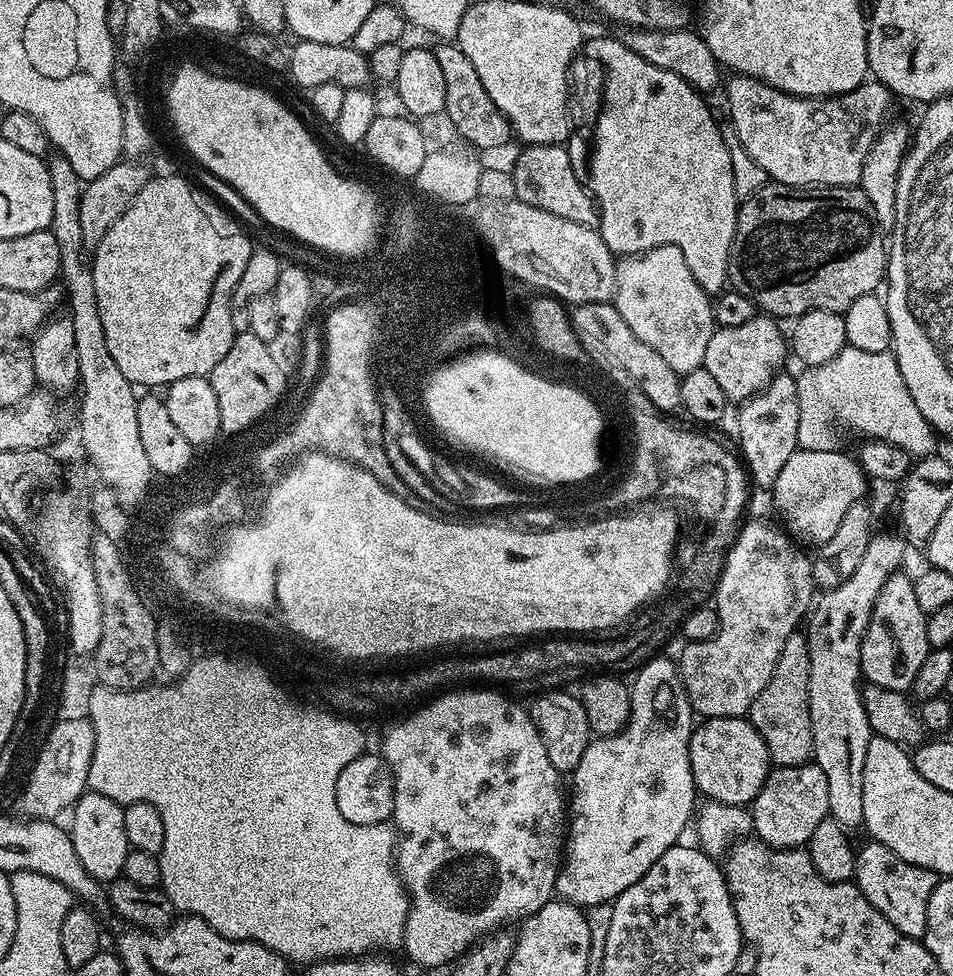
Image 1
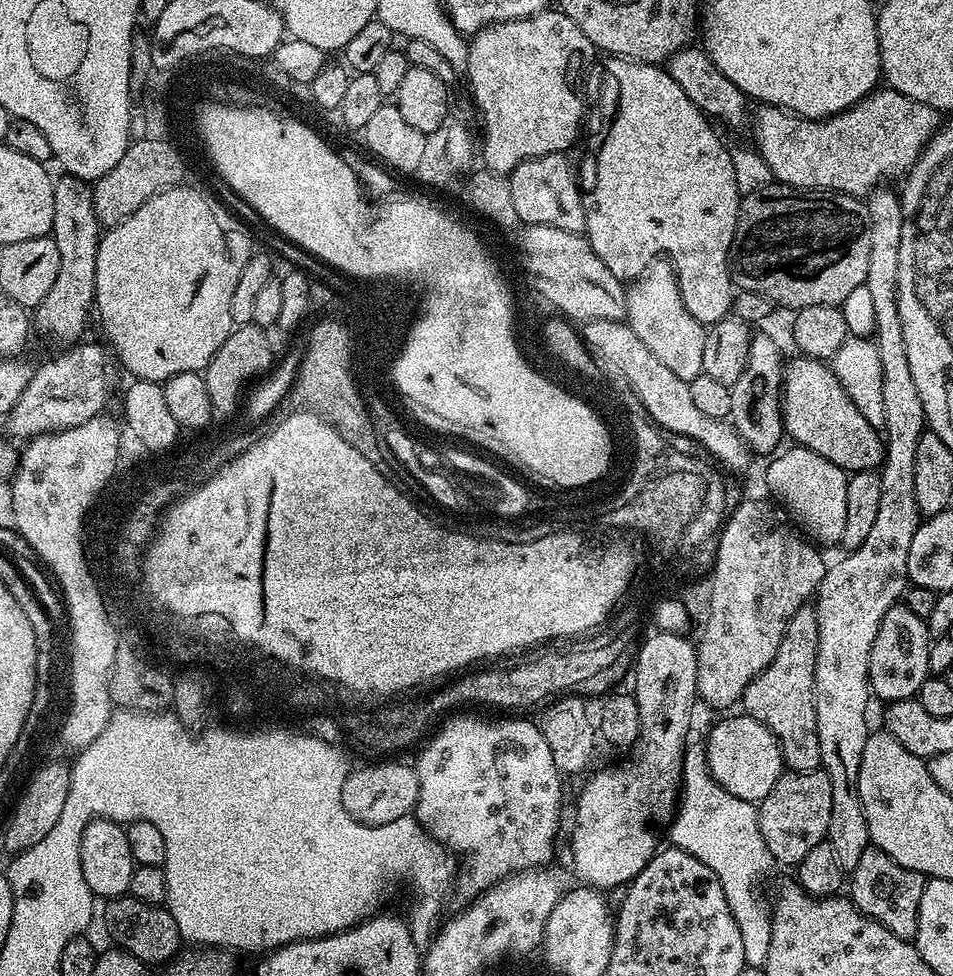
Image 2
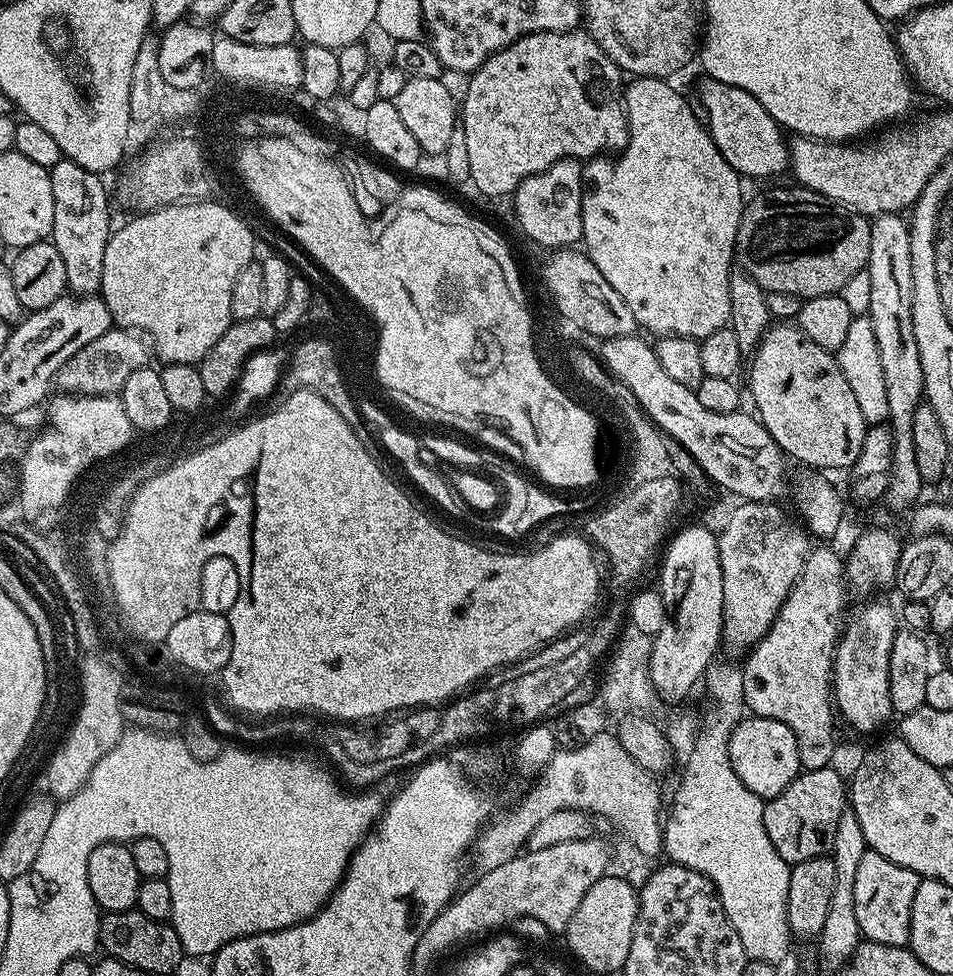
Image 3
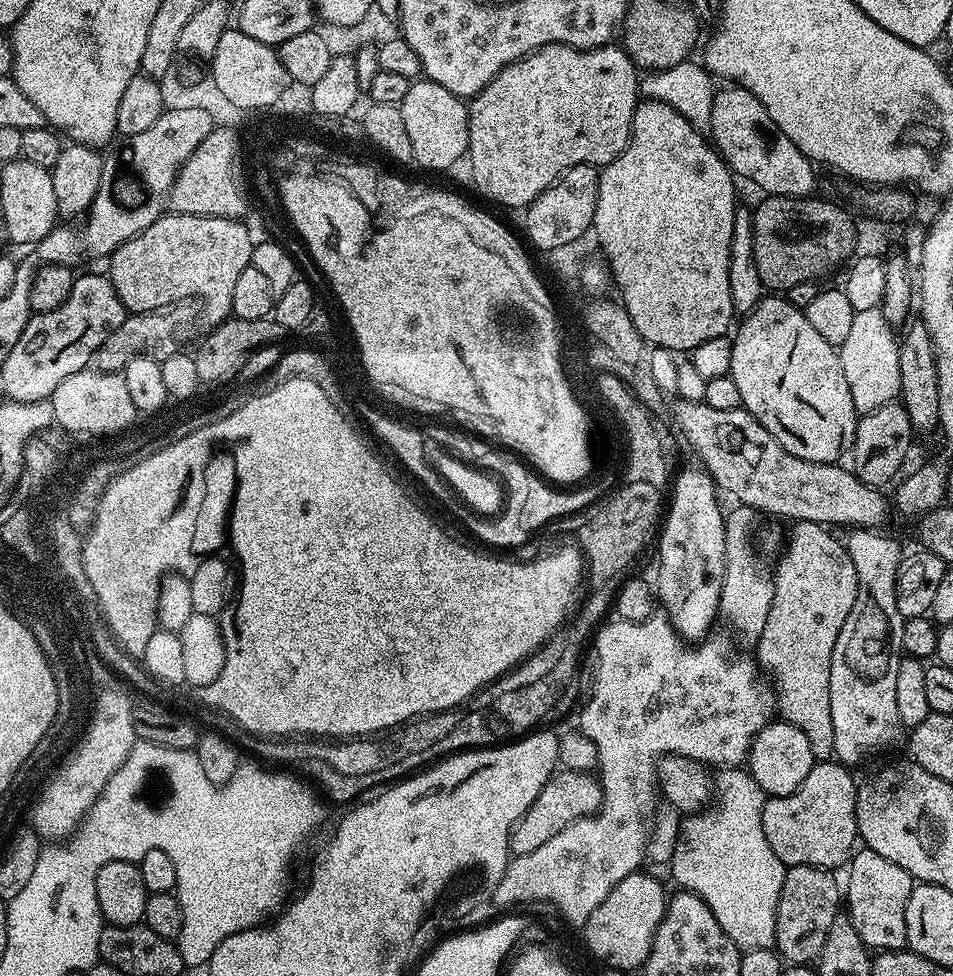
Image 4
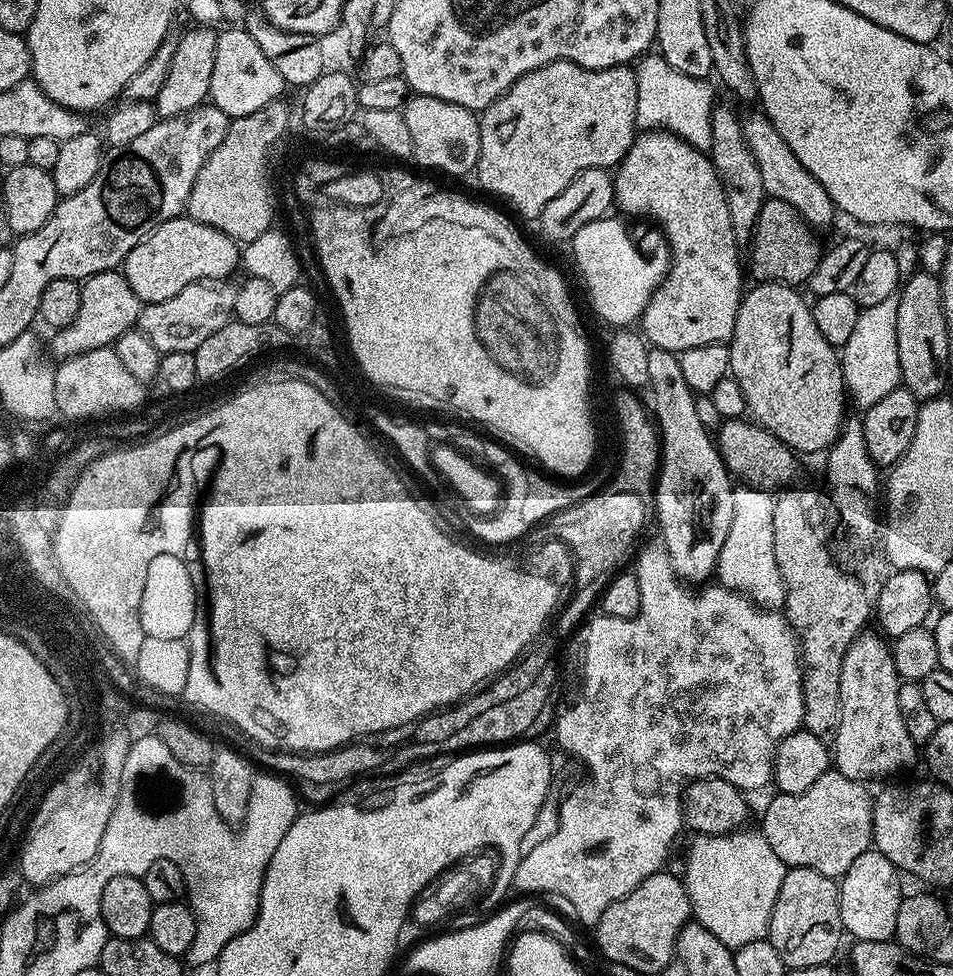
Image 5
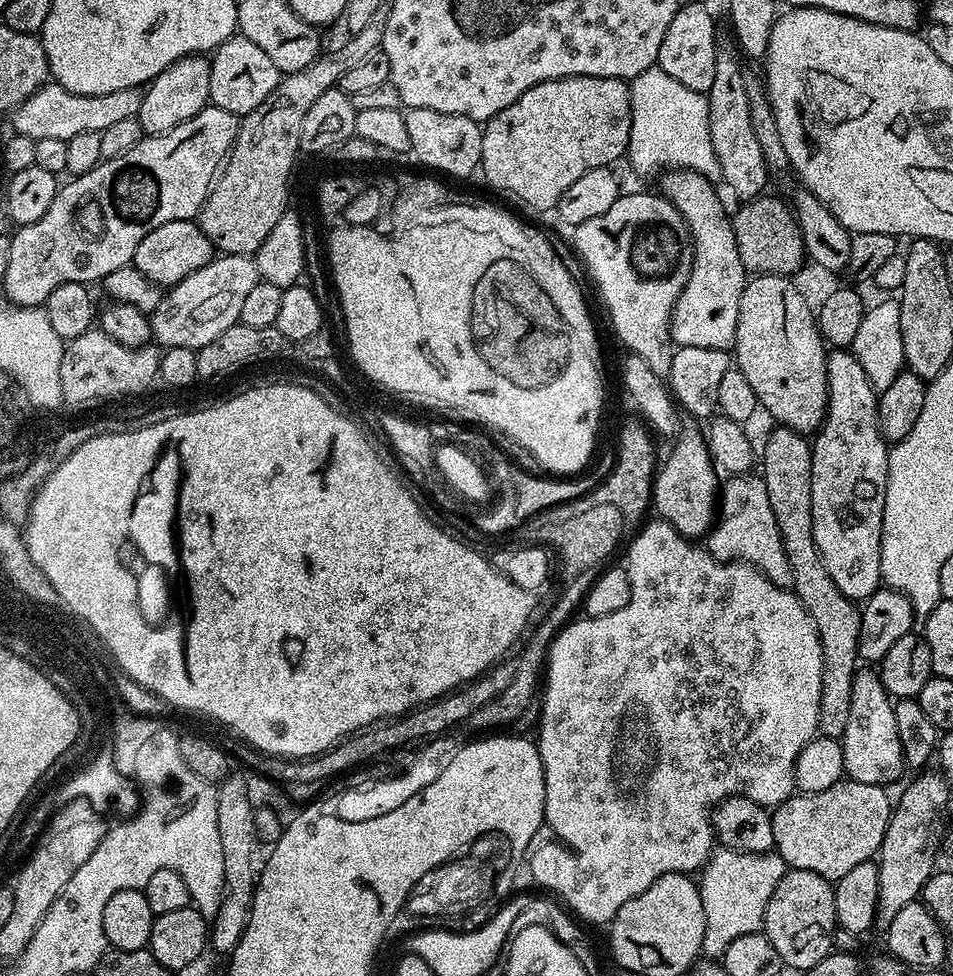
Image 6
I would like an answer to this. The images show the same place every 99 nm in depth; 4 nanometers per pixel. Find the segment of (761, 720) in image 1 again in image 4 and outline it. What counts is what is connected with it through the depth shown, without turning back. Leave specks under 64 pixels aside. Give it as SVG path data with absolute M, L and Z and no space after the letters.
M797 520L791 525L792 533L787 533L784 553L774 568L774 602L762 634L754 645L754 659L765 673L772 675L774 704L782 715L783 723L798 726L810 741L810 750L817 761L824 762L833 755L834 725L830 712L830 664L834 644L854 606L858 594L858 575L851 561L847 547L831 536L823 524Z

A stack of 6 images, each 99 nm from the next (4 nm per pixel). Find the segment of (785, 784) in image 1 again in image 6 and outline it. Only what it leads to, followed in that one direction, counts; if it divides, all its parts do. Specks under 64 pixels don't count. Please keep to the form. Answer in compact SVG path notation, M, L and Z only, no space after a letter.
M845 778L838 781L834 786L830 786L830 790L822 790L821 792L810 792L807 794L793 794L784 800L781 804L775 805L772 812L772 829L774 830L774 852L784 859L785 864L789 869L797 868L798 870L810 870L814 874L818 874L822 878L830 881L838 881L843 878L850 870L854 870L854 866L858 866L862 862L872 860L873 857L879 853L884 835L888 829L888 823L892 817L892 810L894 807L893 801L888 801L888 796L881 785L867 785L863 782L856 782L852 779Z

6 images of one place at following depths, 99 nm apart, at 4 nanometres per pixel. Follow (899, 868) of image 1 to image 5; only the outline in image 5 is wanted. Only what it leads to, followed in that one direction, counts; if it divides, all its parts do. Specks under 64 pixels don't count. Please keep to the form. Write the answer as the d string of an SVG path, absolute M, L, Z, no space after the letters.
M875 850L858 854L850 870L846 870L846 874L839 877L842 926L845 933L849 937L852 936L853 941L882 942L895 937L898 906L902 899L900 879L902 879L900 869L892 865L890 858Z

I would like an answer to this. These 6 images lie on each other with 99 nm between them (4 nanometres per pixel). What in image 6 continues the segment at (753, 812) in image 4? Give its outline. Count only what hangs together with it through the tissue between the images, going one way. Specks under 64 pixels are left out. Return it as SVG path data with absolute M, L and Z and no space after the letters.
M724 848L709 857L698 878L703 917L706 918L701 953L707 959L721 959L726 946L735 938L763 929L766 904L787 870L784 859L775 852L735 852Z

